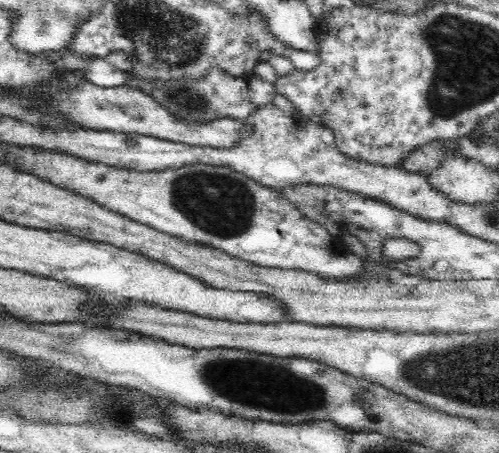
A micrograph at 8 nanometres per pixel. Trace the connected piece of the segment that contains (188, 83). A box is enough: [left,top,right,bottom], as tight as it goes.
[123,66,276,124]

